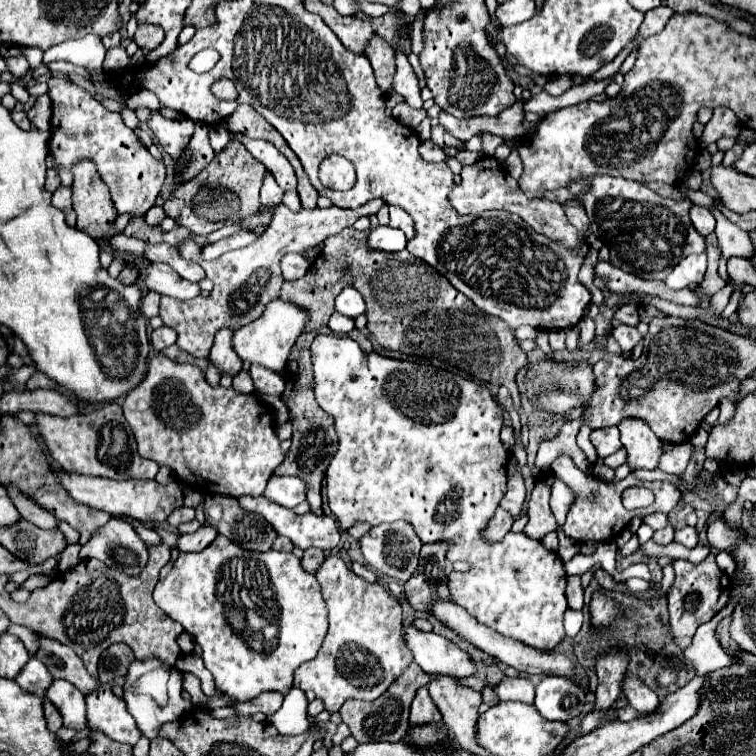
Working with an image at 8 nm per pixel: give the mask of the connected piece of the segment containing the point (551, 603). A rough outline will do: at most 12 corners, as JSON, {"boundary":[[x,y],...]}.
{"boundary":[[311,345],[343,529],[447,541],[449,593],[539,651],[563,639],[561,559],[479,533],[511,451],[491,391]]}

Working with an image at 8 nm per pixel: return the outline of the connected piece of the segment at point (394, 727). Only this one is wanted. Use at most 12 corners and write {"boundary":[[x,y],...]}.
{"boundary":[[411,663],[375,701],[339,709],[359,743],[397,743],[429,675]]}

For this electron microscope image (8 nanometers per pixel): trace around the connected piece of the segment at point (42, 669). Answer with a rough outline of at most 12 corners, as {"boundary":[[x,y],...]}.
{"boundary":[[31,657],[15,681],[23,691],[43,697],[53,677]]}

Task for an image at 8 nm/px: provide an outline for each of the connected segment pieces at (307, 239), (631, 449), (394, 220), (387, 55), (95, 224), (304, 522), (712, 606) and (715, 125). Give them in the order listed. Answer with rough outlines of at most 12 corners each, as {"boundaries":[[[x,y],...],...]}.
{"boundaries":[[[283,203],[259,241],[203,261],[209,297],[163,295],[179,349],[207,359],[219,329],[263,315],[285,281],[279,261],[375,215]],[[623,419],[621,443],[633,469],[655,469],[661,439],[643,419]],[[389,205],[391,227],[403,229],[407,239],[415,235],[413,219],[401,207]],[[375,35],[365,55],[377,85],[393,93],[395,51]],[[91,159],[73,163],[77,229],[107,237],[117,217]],[[263,497],[239,499],[245,511],[263,515],[297,547],[333,549],[333,519],[295,515]],[[711,551],[673,561],[669,635],[687,649],[719,613],[731,579]],[[713,109],[699,141],[703,147],[739,135],[737,115]]]}

